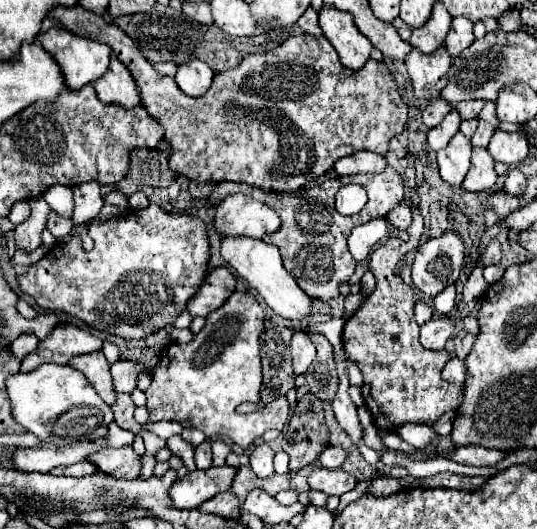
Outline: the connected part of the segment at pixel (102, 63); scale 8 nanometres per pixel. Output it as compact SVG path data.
M52 27L46 33L40 33L38 35L38 43L60 65L60 71L64 75L64 83L66 83L66 87L70 91L78 91L84 85L100 79L106 73L108 63L110 63L110 55L112 55L112 49L108 49L108 45L78 37L78 35L74 35L74 33L66 31L66 29L58 29L58 27Z

